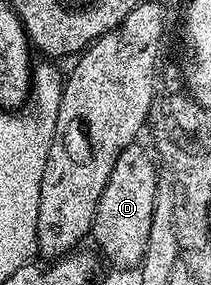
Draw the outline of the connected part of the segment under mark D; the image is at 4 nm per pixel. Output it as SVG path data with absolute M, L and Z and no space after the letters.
M136 143L131 145L125 151L121 151L121 155L117 155L117 163L113 163L113 175L109 175L109 183L105 183L105 191L101 191L101 199L97 203L97 215L93 219L93 227L90 231L90 236L95 237L95 241L99 244L98 252L101 254L103 252L103 257L108 261L110 268L114 269L138 269L140 265L146 259L146 248L149 247L149 233L150 229L153 227L153 217L154 217L154 207L155 200L157 199L157 189L158 189L158 175L156 173L156 162L153 160L152 154L146 153L141 147L142 144Z

